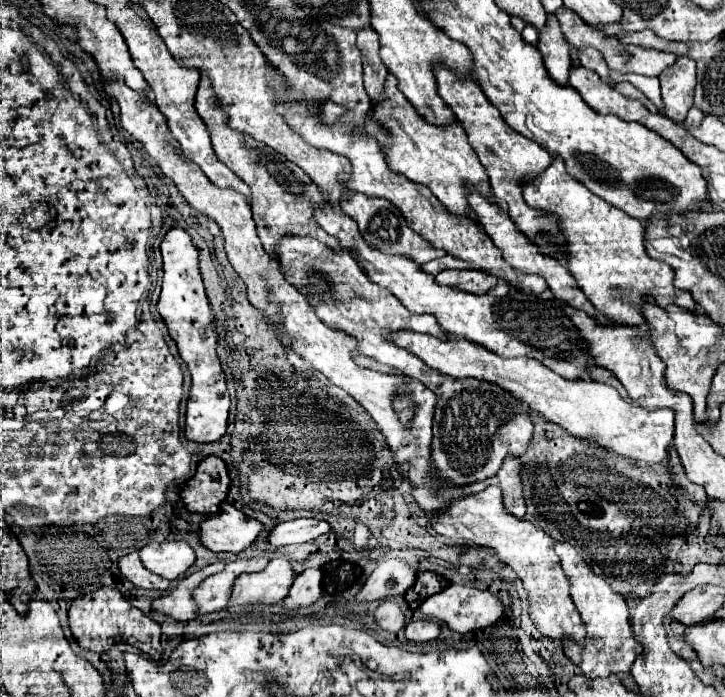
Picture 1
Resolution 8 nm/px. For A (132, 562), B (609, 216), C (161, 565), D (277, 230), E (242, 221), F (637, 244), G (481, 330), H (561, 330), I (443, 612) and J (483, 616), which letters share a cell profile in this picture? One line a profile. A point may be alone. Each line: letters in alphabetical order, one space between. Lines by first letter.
A
B F
C
D
E
G H
I J

